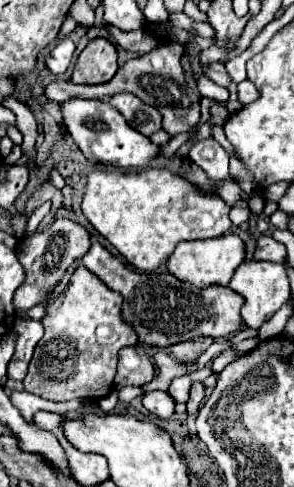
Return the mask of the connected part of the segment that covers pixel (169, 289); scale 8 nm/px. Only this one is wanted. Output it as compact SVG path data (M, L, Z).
M94 244L88 250L88 254L82 258L82 264L90 272L94 272L110 290L116 290L124 296L122 320L136 330L140 344L154 348L168 348L178 342L192 340L196 336L228 338L230 334L240 330L242 322L240 308L244 304L244 298L230 288L224 286L196 288L190 282L178 280L168 272L146 274L130 270L100 244Z

